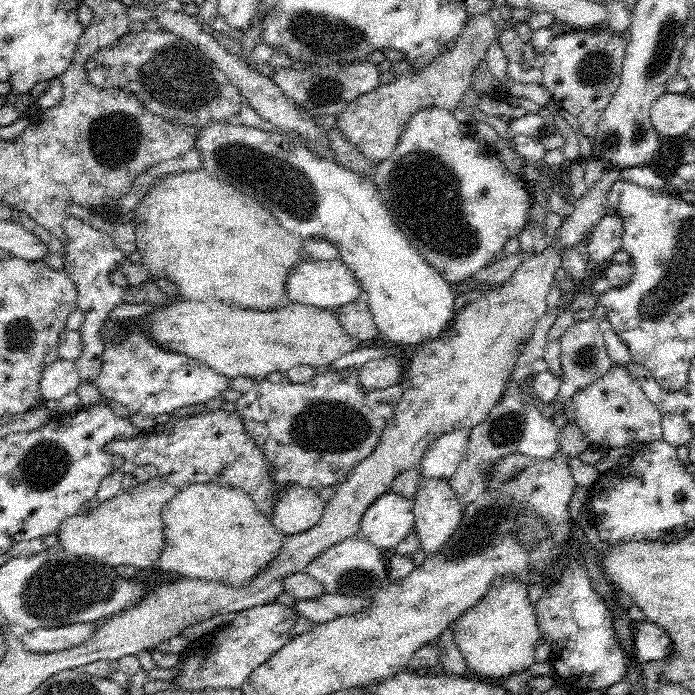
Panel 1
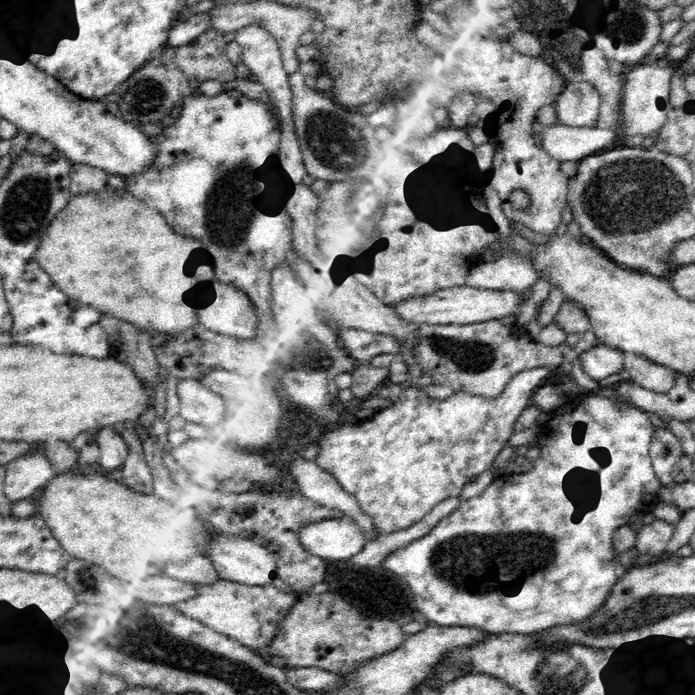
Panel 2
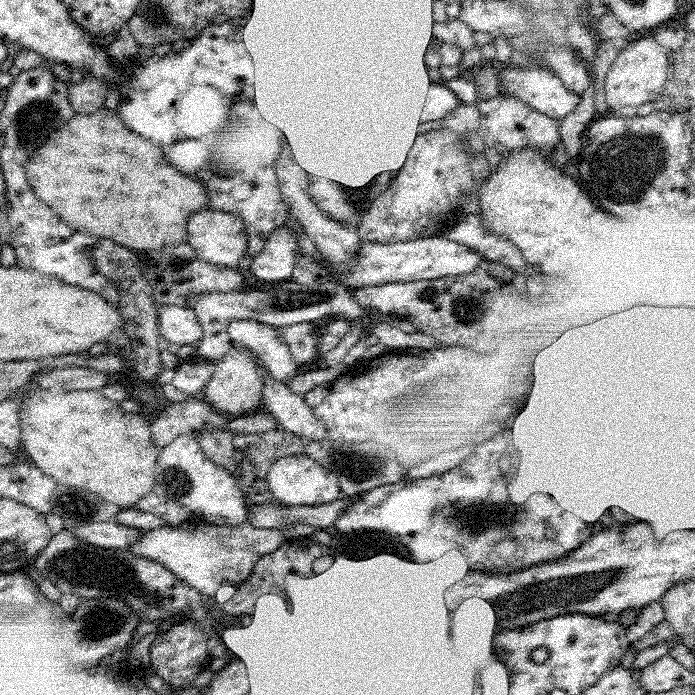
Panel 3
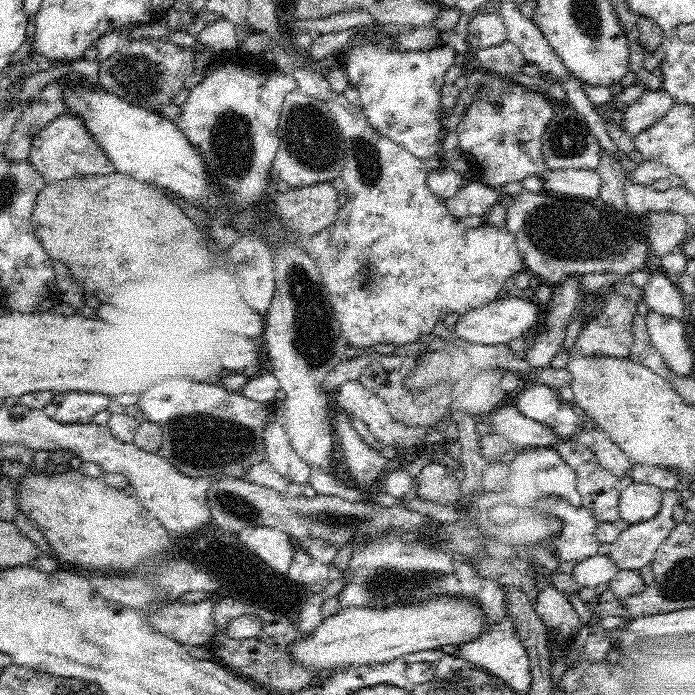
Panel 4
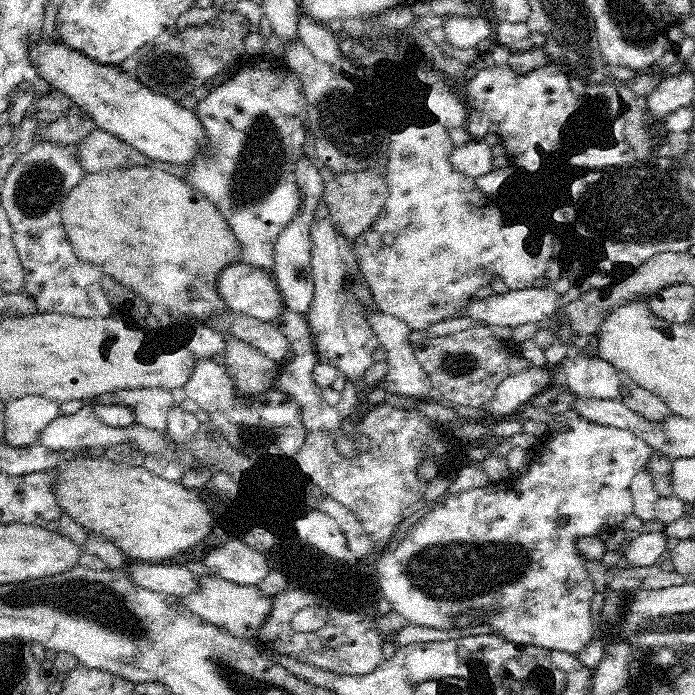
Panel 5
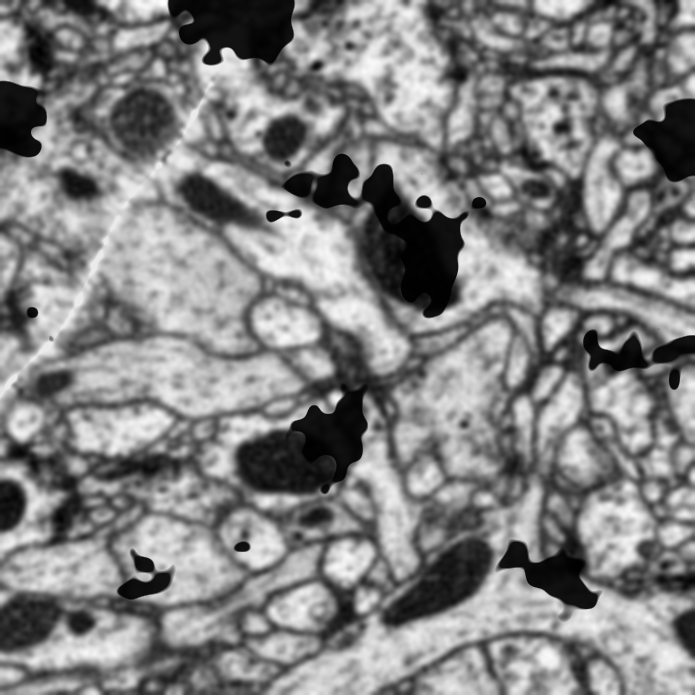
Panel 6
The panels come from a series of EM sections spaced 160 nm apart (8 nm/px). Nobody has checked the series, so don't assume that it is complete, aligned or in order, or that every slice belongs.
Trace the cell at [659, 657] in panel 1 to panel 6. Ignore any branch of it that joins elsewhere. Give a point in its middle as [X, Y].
[604, 684]

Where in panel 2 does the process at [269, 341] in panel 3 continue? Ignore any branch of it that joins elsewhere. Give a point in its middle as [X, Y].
[234, 388]

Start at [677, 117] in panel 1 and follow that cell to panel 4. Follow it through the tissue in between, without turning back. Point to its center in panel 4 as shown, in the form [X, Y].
[586, 184]

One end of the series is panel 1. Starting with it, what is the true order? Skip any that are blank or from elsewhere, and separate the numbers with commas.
1, 6, 4, 5, 2, 3

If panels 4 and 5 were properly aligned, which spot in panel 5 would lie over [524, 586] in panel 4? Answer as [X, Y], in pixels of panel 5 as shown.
[587, 563]

